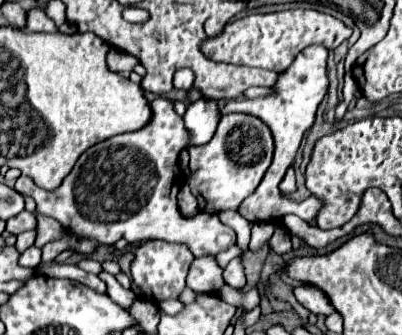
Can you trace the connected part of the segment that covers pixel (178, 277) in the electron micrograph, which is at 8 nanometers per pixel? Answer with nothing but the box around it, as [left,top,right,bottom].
[131,239,195,303]

